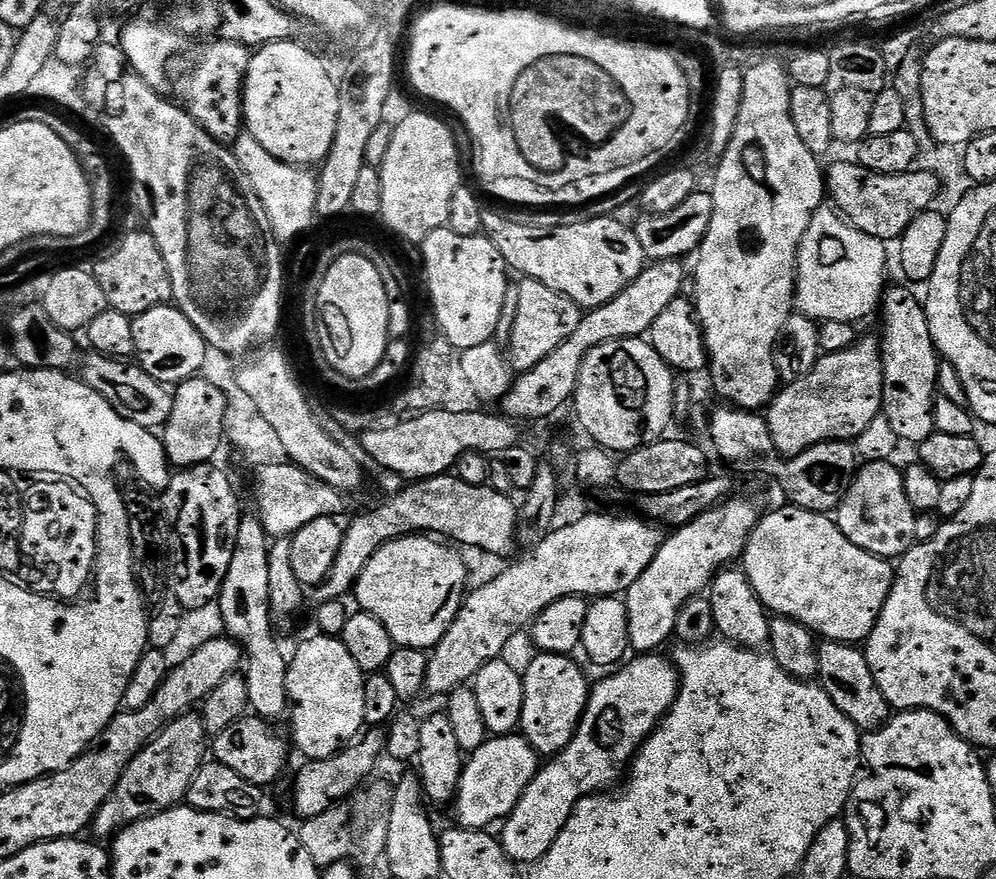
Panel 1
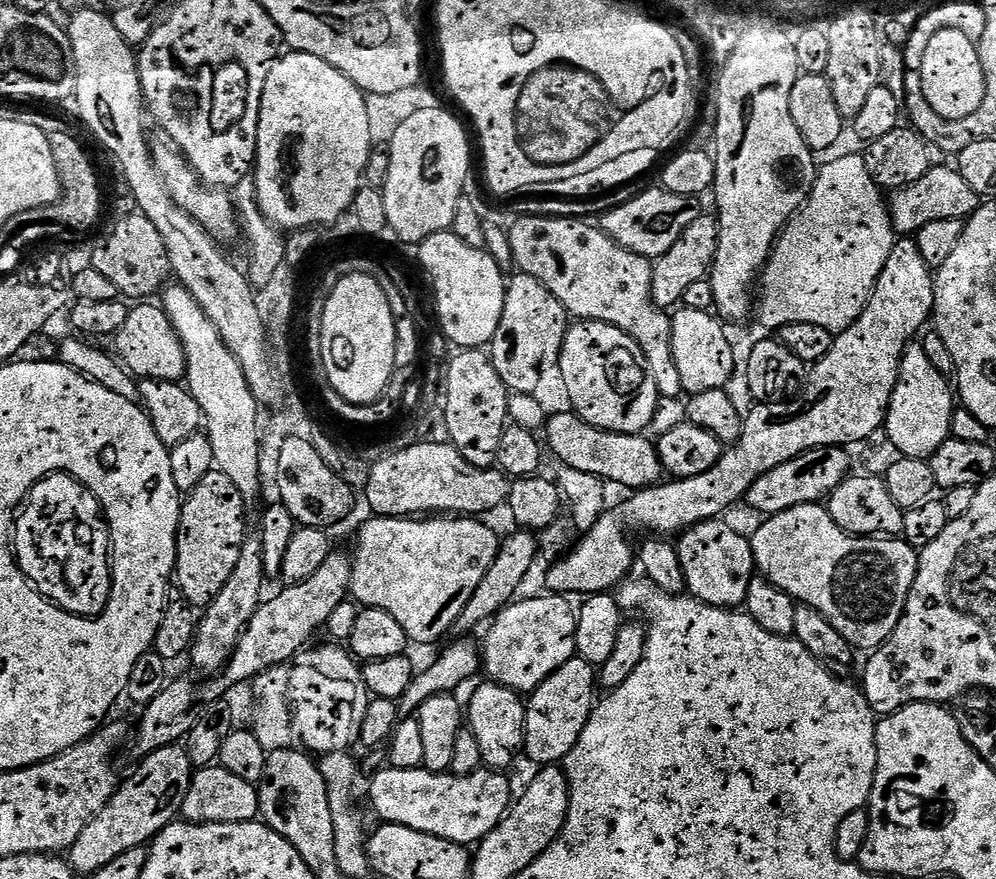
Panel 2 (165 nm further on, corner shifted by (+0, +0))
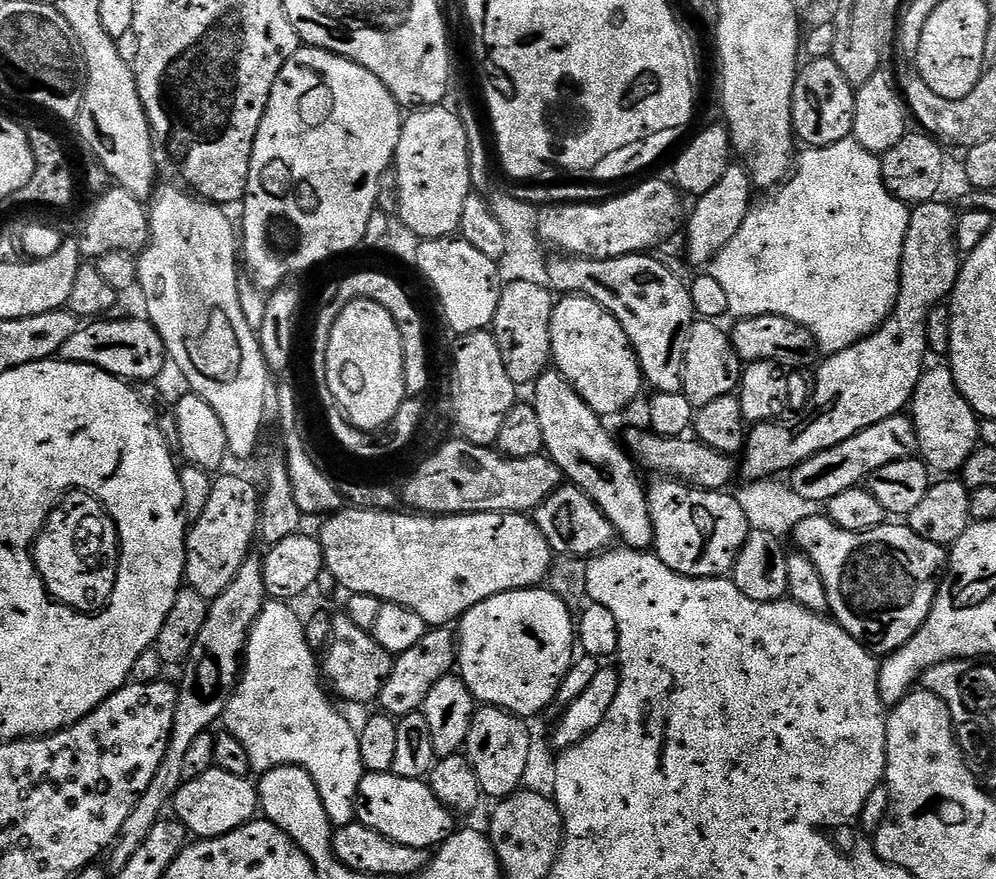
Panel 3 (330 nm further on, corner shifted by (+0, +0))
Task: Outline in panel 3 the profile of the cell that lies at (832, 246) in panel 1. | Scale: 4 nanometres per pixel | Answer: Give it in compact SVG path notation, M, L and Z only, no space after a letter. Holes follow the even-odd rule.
M855 138L834 142L834 146L825 148L805 147L803 151L801 156L799 153L794 164L794 171L784 181L782 187L773 191L769 195L773 195L769 200L764 200L761 204L759 201L753 207L752 211L748 213L746 222L742 222L742 230L738 230L738 234L734 234L734 238L730 238L730 242L726 242L722 251L712 259L710 273L726 293L729 303L728 311L733 317L774 314L782 318L790 318L794 322L806 326L806 330L810 330L810 334L814 334L821 353L833 354L842 352L872 332L877 332L886 322L888 315L892 313L892 307L896 305L900 289L902 246L906 242L906 230L910 226L910 208L898 198L894 198L890 194L890 190L886 190L877 153L868 152Z

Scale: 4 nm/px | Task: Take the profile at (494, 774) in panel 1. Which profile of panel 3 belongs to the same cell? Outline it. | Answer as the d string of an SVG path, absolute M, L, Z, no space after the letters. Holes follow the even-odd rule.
M392 771L370 772L362 778L356 799L356 820L402 846L425 850L443 844L454 831L453 813L442 806L438 798L434 798L428 783L424 780L398 778Z

